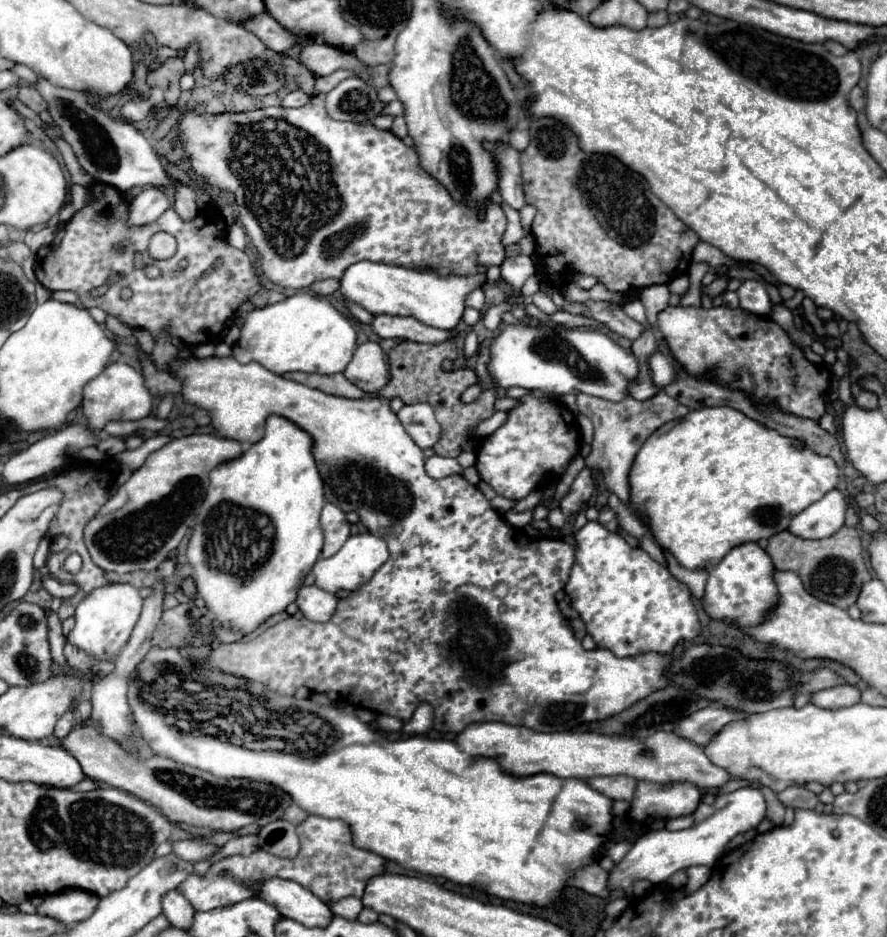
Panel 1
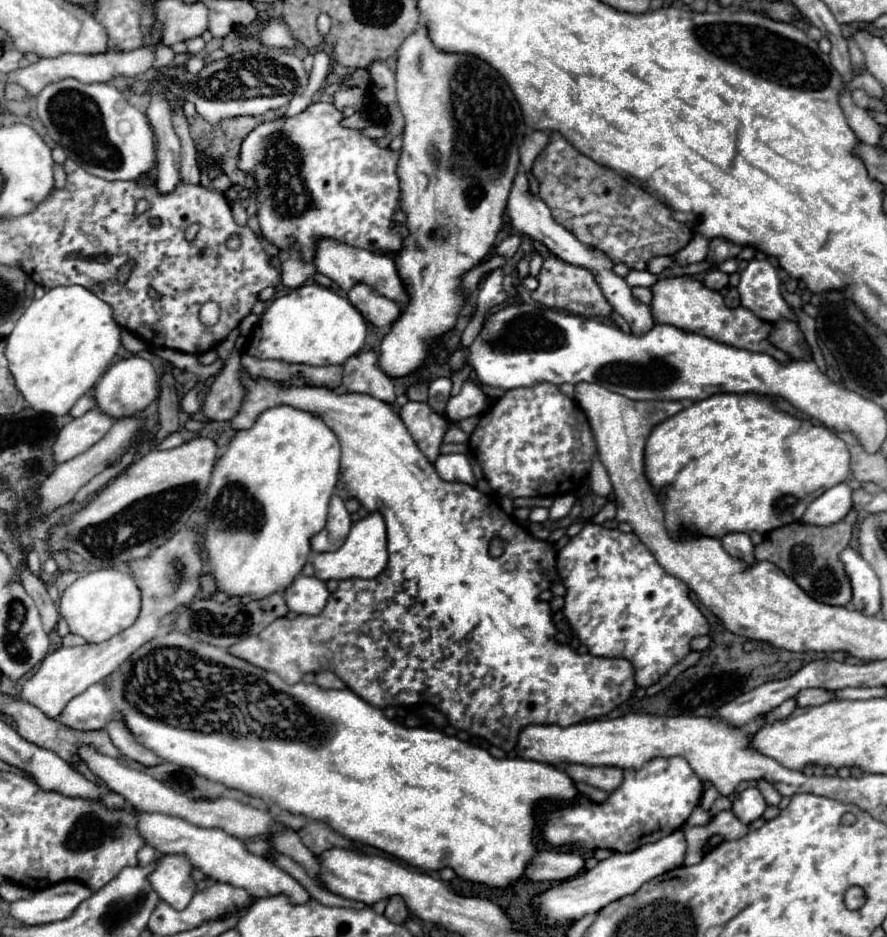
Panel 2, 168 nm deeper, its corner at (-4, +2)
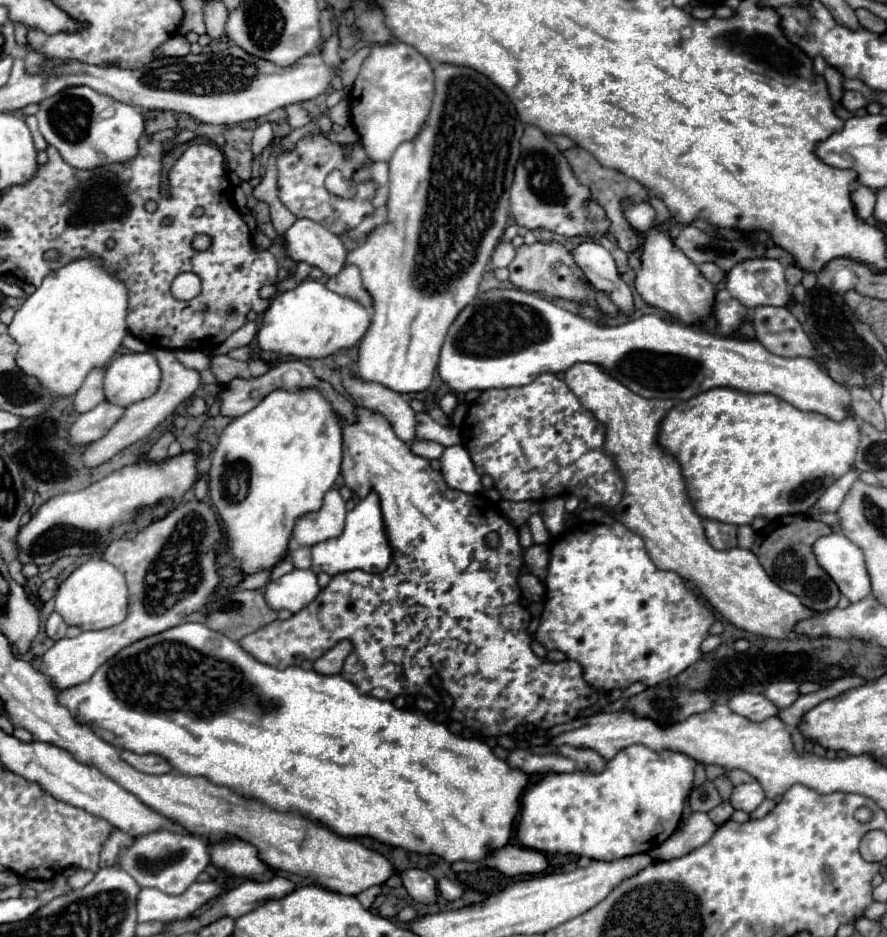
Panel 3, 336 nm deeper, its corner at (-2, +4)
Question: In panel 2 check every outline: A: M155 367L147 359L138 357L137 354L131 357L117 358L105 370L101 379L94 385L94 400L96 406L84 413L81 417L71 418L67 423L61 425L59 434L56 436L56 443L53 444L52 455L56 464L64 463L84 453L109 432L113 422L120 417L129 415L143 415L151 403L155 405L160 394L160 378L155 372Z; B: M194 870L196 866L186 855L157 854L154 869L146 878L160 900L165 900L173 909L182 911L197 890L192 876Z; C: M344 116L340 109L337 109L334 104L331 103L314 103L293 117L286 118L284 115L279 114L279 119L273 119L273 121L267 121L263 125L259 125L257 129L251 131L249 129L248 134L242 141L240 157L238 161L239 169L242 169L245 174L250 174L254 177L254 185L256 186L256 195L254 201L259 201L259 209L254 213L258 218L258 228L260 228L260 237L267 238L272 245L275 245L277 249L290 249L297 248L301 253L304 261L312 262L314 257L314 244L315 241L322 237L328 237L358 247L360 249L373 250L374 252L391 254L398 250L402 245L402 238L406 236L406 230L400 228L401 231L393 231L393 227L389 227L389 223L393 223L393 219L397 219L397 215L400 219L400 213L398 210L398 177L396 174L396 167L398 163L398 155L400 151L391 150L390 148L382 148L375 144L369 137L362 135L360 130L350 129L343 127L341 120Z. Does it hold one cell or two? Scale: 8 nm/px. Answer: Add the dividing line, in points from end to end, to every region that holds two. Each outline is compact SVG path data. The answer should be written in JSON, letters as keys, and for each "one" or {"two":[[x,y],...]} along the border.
{"A":{"two":[[95,406],[98,406],[115,419]]},"B":"one","C":"one"}

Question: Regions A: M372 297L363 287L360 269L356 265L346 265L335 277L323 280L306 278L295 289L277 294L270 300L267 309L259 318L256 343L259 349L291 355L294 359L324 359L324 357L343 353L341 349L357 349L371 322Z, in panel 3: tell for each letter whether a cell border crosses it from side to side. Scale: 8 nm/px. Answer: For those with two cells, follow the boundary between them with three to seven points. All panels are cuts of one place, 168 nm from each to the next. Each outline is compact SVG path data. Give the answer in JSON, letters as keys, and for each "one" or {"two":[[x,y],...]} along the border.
{"A":{"two":[[325,281],[325,285],[330,290],[343,296],[349,296],[370,309]]}}

